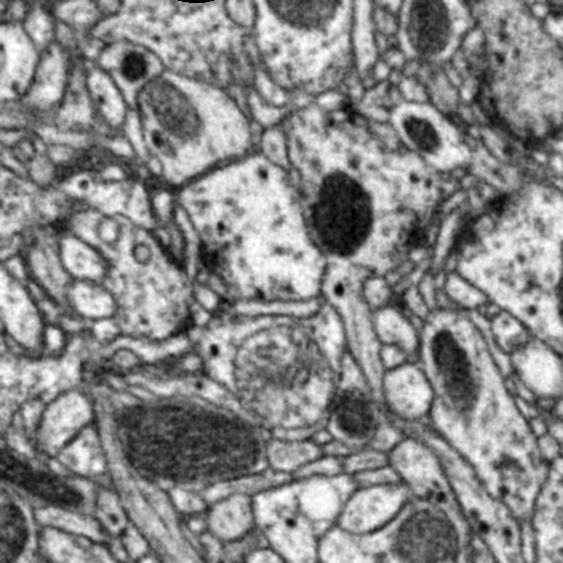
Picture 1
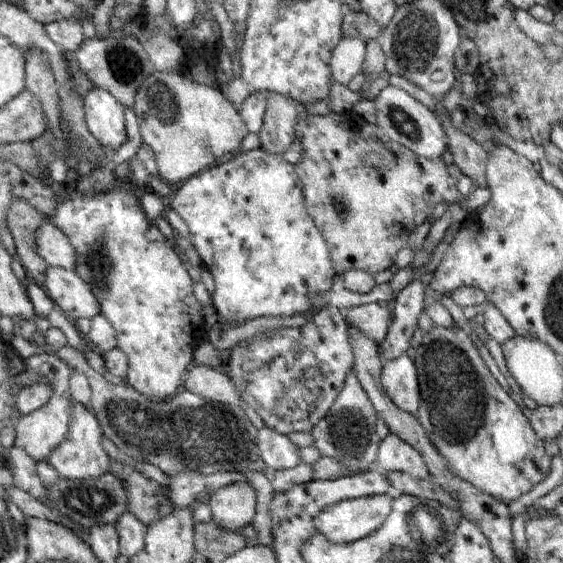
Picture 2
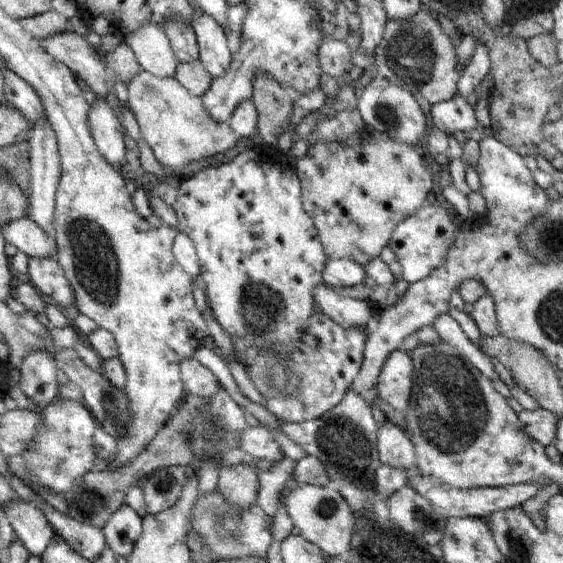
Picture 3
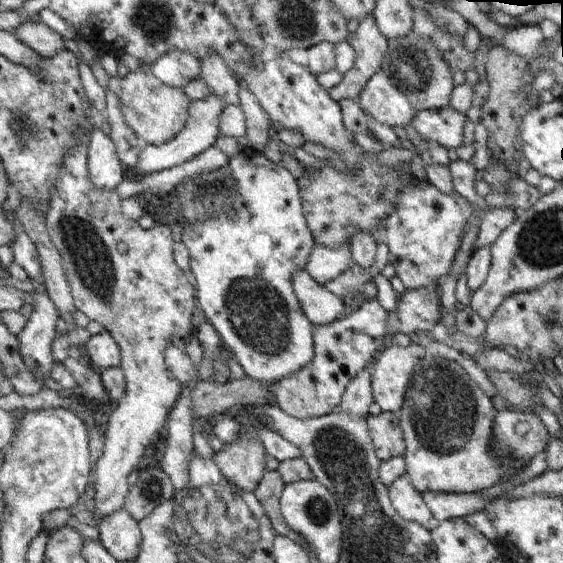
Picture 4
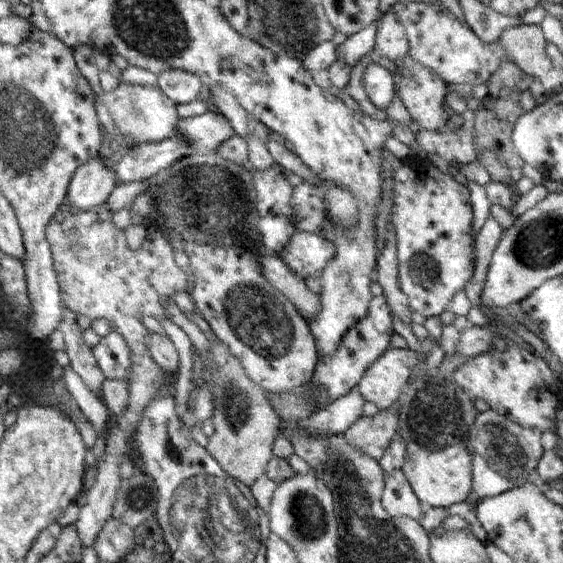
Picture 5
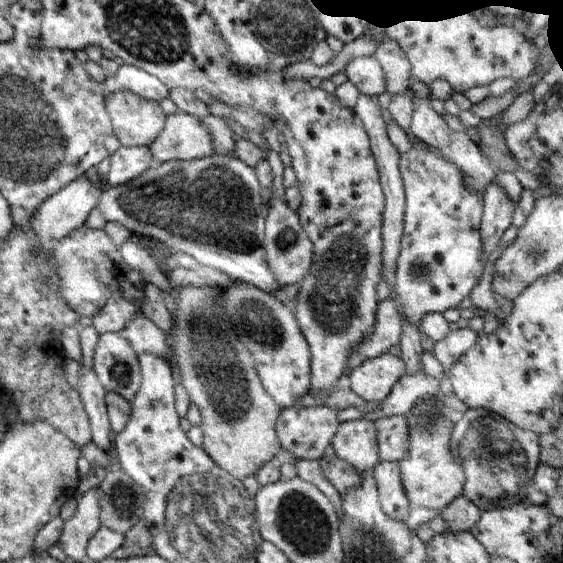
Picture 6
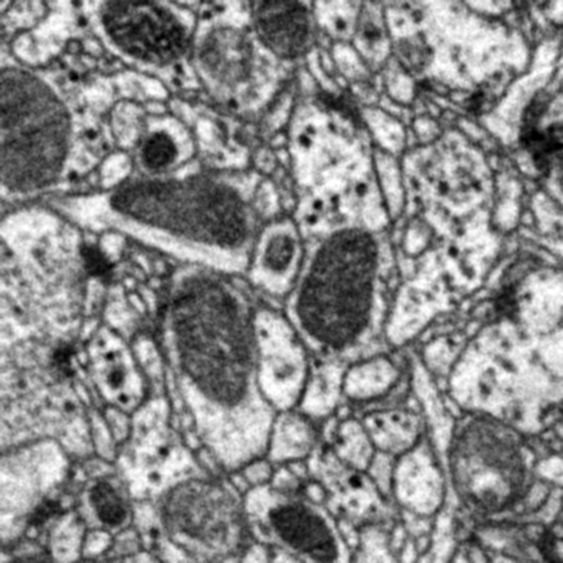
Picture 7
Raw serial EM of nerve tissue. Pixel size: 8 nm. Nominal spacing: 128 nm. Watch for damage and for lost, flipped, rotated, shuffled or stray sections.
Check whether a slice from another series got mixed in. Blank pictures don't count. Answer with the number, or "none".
none

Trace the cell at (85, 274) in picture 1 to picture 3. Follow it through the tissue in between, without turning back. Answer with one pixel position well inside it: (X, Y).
(27, 235)

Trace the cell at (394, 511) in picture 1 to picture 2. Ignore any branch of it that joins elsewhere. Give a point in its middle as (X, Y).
(346, 522)

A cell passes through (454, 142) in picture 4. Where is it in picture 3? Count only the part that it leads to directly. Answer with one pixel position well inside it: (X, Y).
(455, 115)

